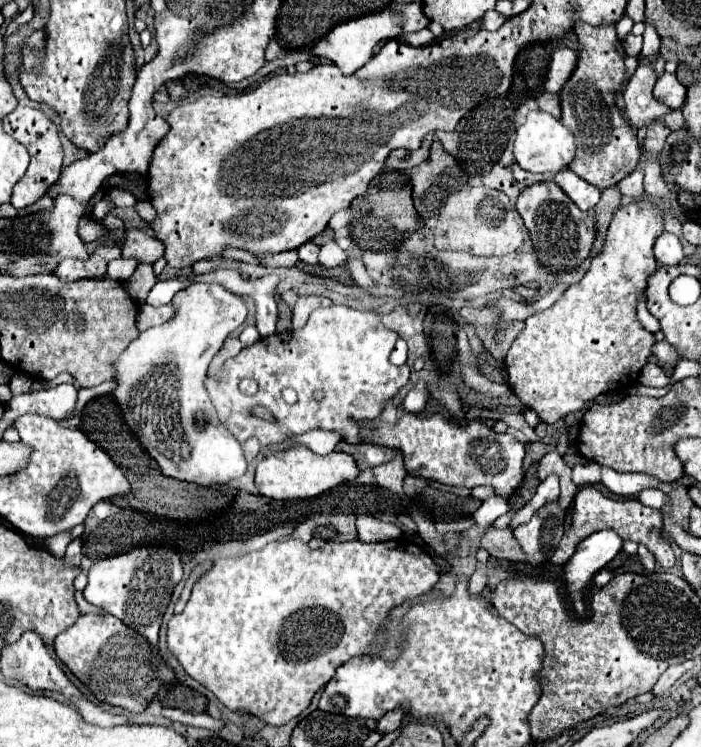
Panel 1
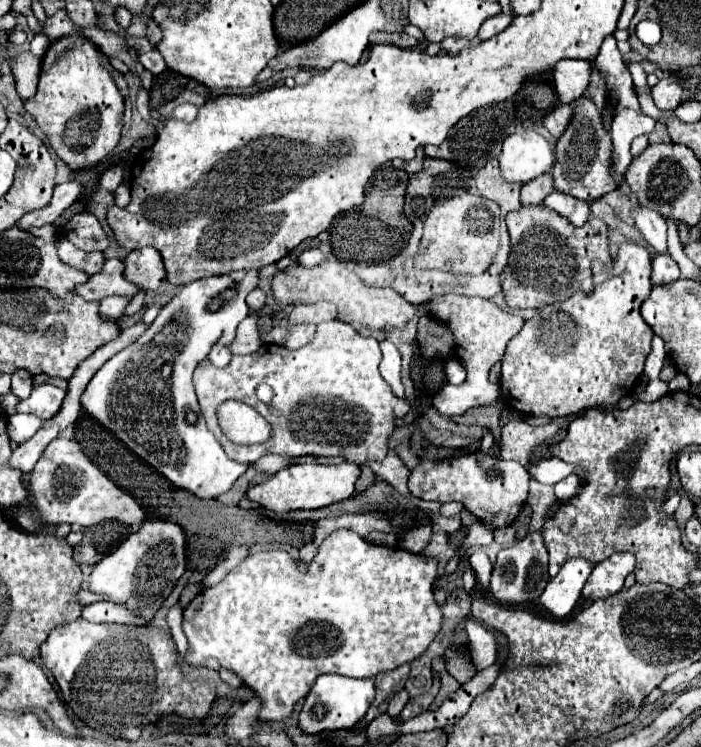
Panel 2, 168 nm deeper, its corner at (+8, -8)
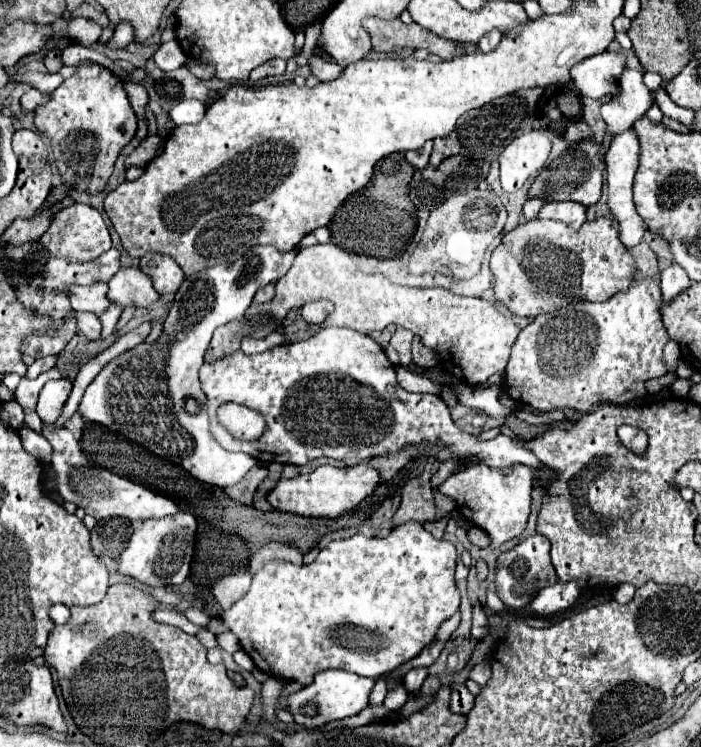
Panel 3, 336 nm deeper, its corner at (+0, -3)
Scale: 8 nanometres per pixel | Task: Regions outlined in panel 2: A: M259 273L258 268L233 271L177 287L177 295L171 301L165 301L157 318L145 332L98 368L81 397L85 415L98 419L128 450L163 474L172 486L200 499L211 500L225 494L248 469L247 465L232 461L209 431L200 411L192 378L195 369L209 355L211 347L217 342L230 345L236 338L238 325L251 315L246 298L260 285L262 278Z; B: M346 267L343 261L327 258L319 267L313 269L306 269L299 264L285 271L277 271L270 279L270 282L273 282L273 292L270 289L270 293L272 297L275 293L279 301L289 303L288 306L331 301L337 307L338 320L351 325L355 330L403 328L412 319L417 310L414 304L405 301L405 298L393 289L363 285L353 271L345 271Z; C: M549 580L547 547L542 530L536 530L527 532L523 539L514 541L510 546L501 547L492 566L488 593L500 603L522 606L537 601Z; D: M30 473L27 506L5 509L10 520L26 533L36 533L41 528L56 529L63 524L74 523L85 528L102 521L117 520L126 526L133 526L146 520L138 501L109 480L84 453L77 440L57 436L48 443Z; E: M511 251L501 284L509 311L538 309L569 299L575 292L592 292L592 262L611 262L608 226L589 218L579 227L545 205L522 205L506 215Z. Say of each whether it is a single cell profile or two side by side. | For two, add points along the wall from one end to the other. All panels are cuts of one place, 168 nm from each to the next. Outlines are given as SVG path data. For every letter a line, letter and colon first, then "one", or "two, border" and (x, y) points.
A: one
B: one
C: one
D: one
E: one

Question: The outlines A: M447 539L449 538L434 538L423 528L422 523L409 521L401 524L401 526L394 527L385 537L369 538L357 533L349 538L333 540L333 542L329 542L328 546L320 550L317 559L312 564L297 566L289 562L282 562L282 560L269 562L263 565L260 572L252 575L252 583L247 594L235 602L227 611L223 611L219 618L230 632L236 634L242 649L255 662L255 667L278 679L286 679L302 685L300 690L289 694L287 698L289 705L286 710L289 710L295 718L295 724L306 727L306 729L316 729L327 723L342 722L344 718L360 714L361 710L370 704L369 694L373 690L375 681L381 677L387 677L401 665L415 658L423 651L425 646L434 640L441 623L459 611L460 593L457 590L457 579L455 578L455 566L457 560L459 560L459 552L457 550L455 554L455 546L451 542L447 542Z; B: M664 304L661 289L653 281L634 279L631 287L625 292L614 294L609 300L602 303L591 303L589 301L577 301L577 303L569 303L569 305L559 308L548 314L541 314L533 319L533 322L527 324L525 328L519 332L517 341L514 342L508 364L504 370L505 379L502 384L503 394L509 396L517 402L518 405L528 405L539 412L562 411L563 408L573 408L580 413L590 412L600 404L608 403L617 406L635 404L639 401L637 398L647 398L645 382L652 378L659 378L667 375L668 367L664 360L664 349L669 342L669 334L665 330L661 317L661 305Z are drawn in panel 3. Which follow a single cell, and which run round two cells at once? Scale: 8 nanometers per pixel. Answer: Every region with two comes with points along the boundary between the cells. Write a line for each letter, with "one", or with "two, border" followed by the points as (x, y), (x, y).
A: two, border (376, 680), (347, 669), (328, 668), (319, 671), (310, 683), (302, 686)
B: one

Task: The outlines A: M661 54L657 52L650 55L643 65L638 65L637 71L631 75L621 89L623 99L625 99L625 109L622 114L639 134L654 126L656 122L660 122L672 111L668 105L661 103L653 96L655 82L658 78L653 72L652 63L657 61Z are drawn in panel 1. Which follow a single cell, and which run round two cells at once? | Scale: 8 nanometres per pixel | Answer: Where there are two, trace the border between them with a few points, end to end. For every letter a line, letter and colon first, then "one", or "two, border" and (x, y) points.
A: one

